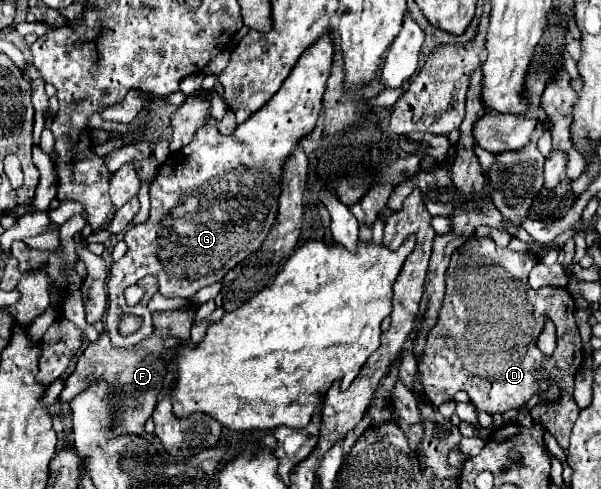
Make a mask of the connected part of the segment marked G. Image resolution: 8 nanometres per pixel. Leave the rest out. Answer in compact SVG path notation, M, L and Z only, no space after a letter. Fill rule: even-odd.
M324 33L294 65L290 77L282 83L280 91L248 121L240 123L232 135L218 133L216 127L206 125L202 127L194 141L180 149L180 153L172 153L168 163L164 161L160 167L158 177L150 185L150 219L144 225L130 227L124 233L124 241L128 243L126 255L112 263L110 281L108 281L108 311L106 311L106 331L116 347L136 345L138 341L146 339L152 331L152 315L148 309L130 309L124 299L124 289L134 285L138 279L146 275L158 277L158 287L164 297L180 297L188 299L196 295L202 287L220 281L230 269L242 263L250 253L258 251L262 241L266 239L268 231L276 223L278 213L278 195L280 195L280 181L282 181L282 165L292 153L292 149L314 129L318 121L318 113L322 107L322 95L326 89L326 81L330 75L330 65L334 57L332 37ZM124 315L136 315L142 319L142 325L132 335L120 333L120 319Z

